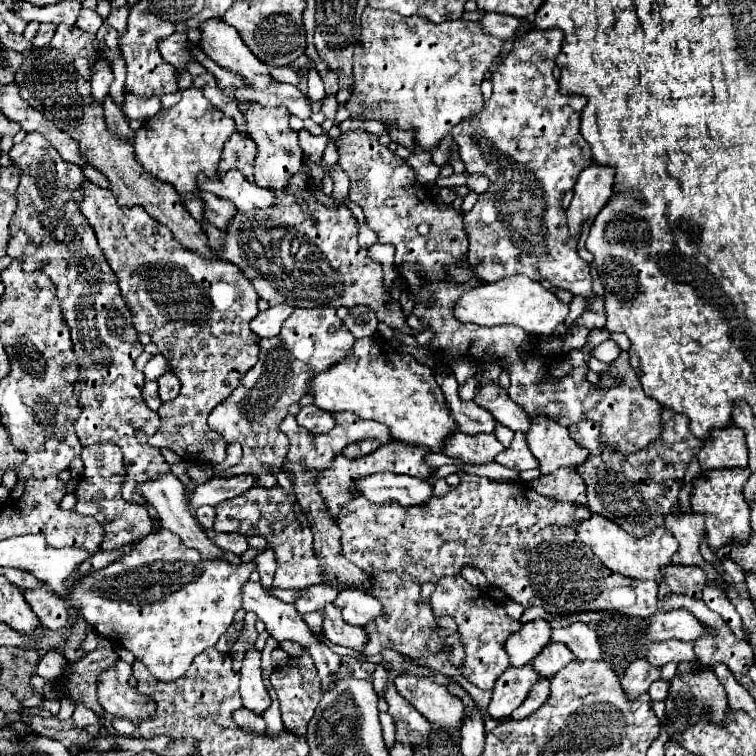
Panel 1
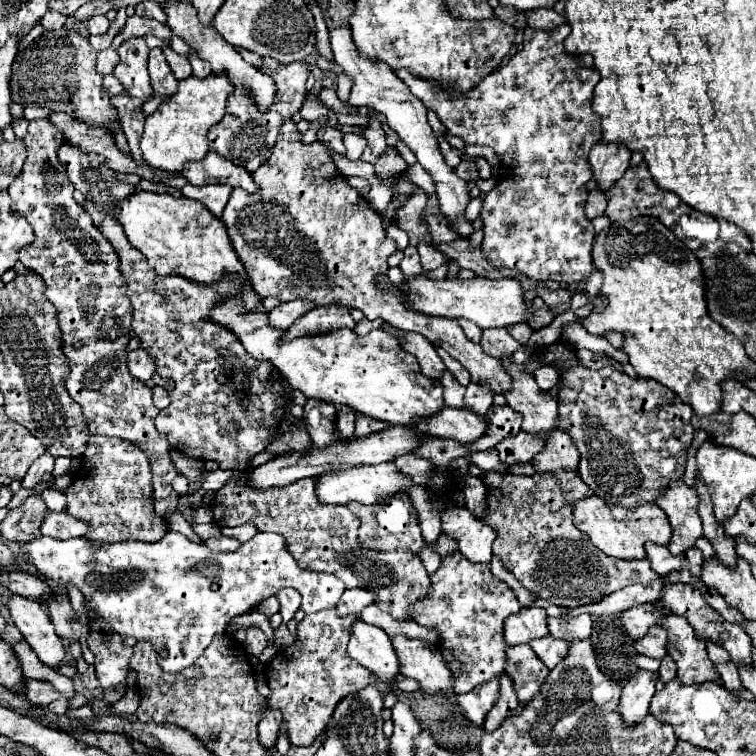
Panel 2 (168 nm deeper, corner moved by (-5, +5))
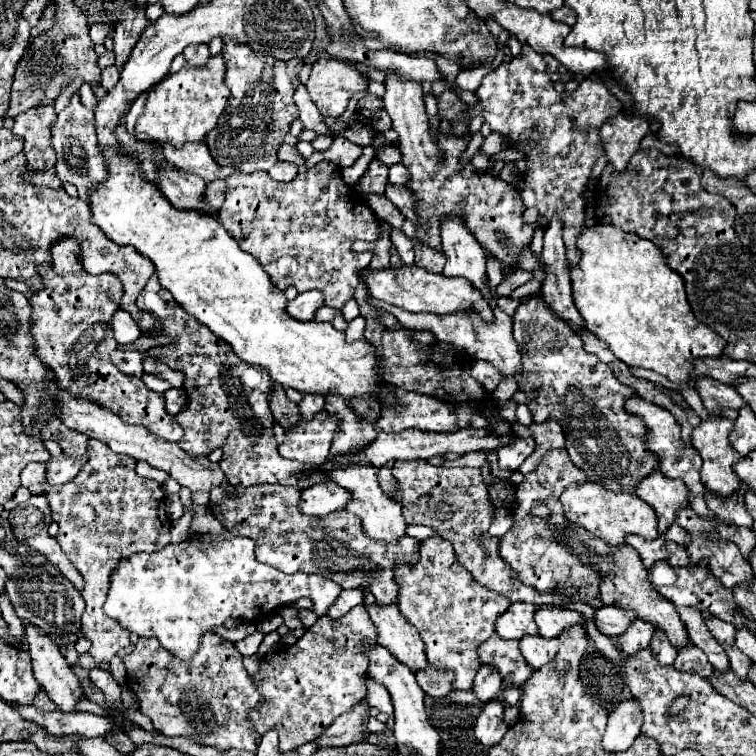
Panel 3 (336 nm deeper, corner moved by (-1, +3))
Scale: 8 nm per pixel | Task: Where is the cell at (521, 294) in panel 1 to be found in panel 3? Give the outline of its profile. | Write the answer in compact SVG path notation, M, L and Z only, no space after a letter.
M401 265L401 267L389 267L389 269L363 269L359 271L361 281L365 281L369 295L381 301L387 301L391 305L403 307L405 311L427 311L427 313L435 313L435 315L449 315L449 313L457 313L457 311L477 311L483 319L491 319L491 311L489 311L489 303L485 303L485 299L481 299L481 293L471 287L471 283L463 277L447 277L447 275L435 275L429 273L417 265Z

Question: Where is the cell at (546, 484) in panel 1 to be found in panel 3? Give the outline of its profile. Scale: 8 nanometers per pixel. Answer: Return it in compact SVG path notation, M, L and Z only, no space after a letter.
M547 419L545 423L531 423L525 427L527 435L535 439L535 451L529 459L525 459L525 463L519 467L521 473L529 473L533 469L533 465L539 463L539 459L545 455L545 451L549 449L561 449L565 447L565 435L561 425L555 419Z

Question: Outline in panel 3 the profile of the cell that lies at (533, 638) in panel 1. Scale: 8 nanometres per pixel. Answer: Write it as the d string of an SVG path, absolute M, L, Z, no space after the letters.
M511 603L511 607L497 619L495 631L503 639L521 639L523 635L537 633L537 625L533 621L535 609L531 603Z

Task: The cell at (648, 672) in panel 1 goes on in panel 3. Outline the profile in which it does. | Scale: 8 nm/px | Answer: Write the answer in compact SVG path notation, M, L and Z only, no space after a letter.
M635 699L619 703L609 715L603 735L605 751L627 751L641 733L641 705Z

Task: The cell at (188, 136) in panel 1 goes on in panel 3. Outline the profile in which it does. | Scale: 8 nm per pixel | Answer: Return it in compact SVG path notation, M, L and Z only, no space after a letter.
M215 55L209 57L209 61L201 67L183 65L177 73L169 73L149 91L145 109L135 123L135 133L147 133L153 141L173 143L175 147L203 141L205 135L217 125L217 119L229 99L229 89L225 87L225 71L227 67L223 57Z

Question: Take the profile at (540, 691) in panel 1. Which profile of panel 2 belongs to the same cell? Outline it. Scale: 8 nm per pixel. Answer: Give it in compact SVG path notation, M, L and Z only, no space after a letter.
M517 645L507 647L505 673L513 677L513 683L517 685L517 697L525 705L539 693L549 675L549 669L541 663L529 645Z

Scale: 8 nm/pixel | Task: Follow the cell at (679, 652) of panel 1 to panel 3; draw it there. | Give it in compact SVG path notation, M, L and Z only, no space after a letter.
M633 619L627 631L615 639L615 643L625 655L635 655L637 651L649 647L651 637L653 637L653 625L649 625L643 619Z

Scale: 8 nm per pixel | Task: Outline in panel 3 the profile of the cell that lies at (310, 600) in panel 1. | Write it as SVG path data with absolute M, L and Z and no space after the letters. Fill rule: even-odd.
M229 531L221 535L195 535L189 537L183 543L167 545L159 553L141 553L131 555L129 559L123 559L111 577L111 589L109 599L105 603L105 613L117 621L123 623L125 629L139 637L157 637L161 645L169 651L173 651L179 659L189 659L199 645L199 639L205 631L211 631L215 625L223 625L225 619L243 619L243 621L259 621L273 611L277 611L283 605L295 603L301 597L309 597L317 605L317 613L325 615L327 609L333 605L337 595L341 593L341 587L333 583L331 579L319 577L319 575L305 575L305 573L293 573L287 575L279 569L273 569L269 565L257 563L255 559L255 543L247 537L231 535ZM137 591L143 593L145 609L141 609L141 603L137 603Z

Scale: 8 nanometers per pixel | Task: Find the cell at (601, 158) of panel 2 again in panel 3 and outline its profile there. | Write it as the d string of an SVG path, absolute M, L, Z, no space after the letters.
M623 111L615 117L609 117L601 127L609 163L613 163L617 169L625 169L631 155L639 149L641 139L649 133L649 125L651 123L647 123L647 119L627 115Z

